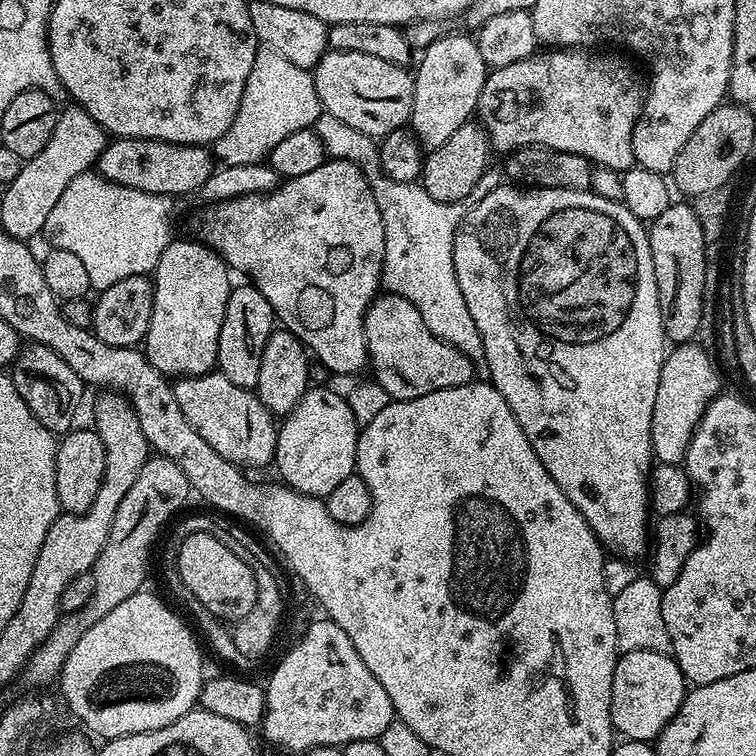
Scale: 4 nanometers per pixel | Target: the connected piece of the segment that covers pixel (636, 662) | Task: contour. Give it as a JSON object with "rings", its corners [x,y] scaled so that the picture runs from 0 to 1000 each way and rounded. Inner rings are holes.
{"rings":[[[841,858],[824,864],[812,881],[812,907],[807,918],[810,960],[825,979],[866,980],[878,962],[897,944],[907,919],[902,886],[888,866]]]}

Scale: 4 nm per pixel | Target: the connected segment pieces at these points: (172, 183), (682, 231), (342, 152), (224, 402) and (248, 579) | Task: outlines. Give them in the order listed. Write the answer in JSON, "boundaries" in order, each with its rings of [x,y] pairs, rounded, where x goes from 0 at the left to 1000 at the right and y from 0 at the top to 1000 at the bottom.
{"boundaries":[[[[153,183],[143,189],[130,213],[131,231],[153,243],[198,257],[237,262],[247,254],[263,255],[283,226],[283,208],[263,190],[231,190],[193,183]]],[[[890,267],[877,283],[870,283],[868,291],[861,292],[857,302],[857,319],[860,320],[860,341],[865,341],[865,368],[870,373],[870,399],[873,401],[873,409],[876,410],[876,431],[878,433],[878,443],[890,456],[907,455],[922,448],[926,427],[929,426],[929,399],[931,398],[931,385],[934,384],[934,347],[937,345],[937,337],[934,336],[934,320],[931,319],[931,304],[929,302],[929,294],[923,294],[923,283],[919,274],[914,269],[902,267],[907,270],[899,270],[899,267]]],[[[433,151],[423,152],[415,168],[438,210],[466,212],[484,230],[508,300],[507,380],[515,388],[548,399],[553,415],[558,415],[558,426],[569,431],[571,444],[601,458],[627,479],[639,478],[638,442],[632,442],[632,431],[627,431],[627,421],[622,421],[616,394],[611,394],[611,382],[606,378],[606,362],[601,362],[601,310],[619,276],[634,267],[636,255],[623,254],[615,265],[606,267],[579,267],[563,257],[554,241],[521,241],[508,231],[499,187],[479,173]]],[[[282,489],[266,497],[245,497],[228,508],[230,526],[235,526],[235,537],[241,548],[246,548],[246,558],[272,579],[299,611],[312,615],[319,622],[328,619],[349,619],[365,606],[366,552],[360,549],[339,522],[337,517],[320,511],[310,511],[304,500],[299,500],[290,489]]],[[[275,704],[251,706],[235,729],[234,754],[251,786],[292,823],[313,823],[328,812],[341,791],[341,775],[331,747],[320,743],[288,712]]]]}

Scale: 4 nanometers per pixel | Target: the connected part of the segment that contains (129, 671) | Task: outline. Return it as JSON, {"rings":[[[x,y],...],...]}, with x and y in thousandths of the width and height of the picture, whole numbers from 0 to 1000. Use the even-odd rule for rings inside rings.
{"rings":[[[196,782],[180,783],[167,791],[167,796],[151,802],[135,823],[124,823],[124,828],[103,844],[103,854],[93,860],[93,870],[87,870],[79,888],[77,911],[85,919],[91,939],[118,963],[115,967],[123,975],[149,979],[167,971],[214,966],[214,960],[235,955],[235,950],[261,935],[265,909],[272,898],[265,857],[253,833],[243,827],[242,817],[231,810],[233,804],[226,798],[216,799]]]}

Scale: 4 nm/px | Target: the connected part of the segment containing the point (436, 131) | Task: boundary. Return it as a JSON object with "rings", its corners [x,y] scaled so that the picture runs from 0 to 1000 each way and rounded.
{"rings":[[[578,46],[554,70],[553,83],[548,90],[548,132],[542,168],[562,197],[585,193],[585,188],[599,180],[606,167],[626,157],[647,94],[644,82],[638,77],[638,66],[632,66],[623,46]]]}

